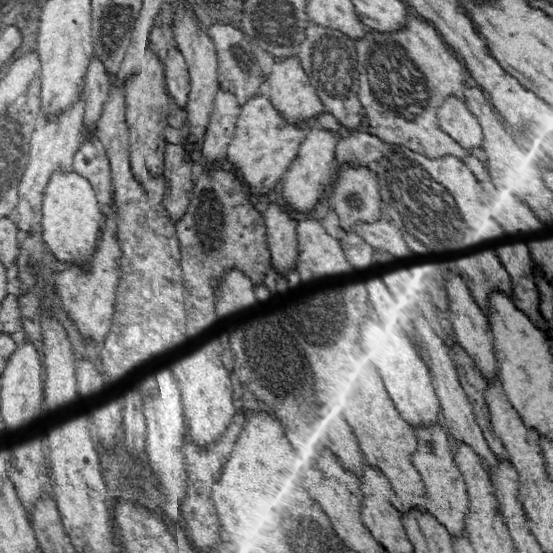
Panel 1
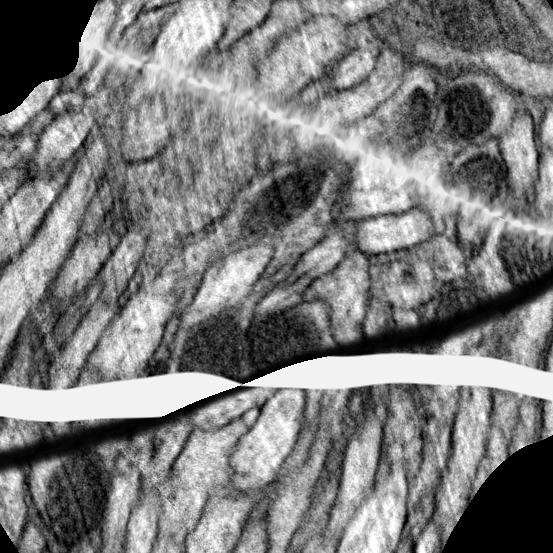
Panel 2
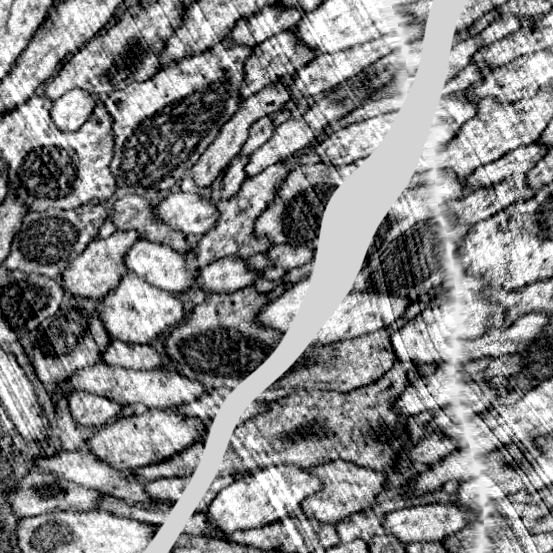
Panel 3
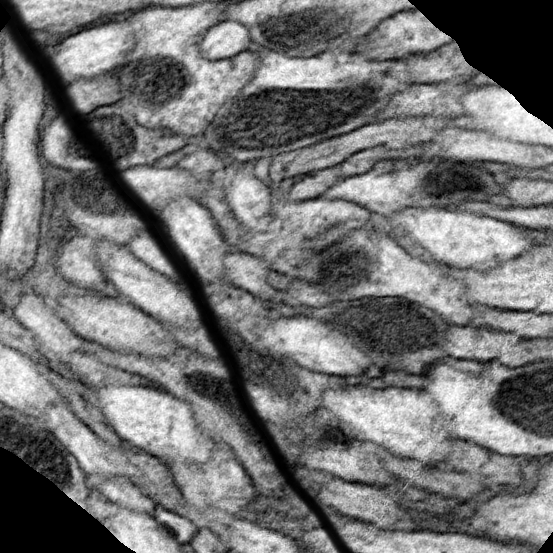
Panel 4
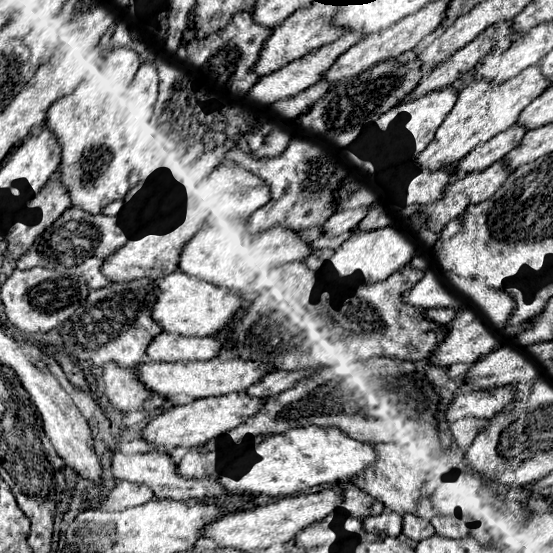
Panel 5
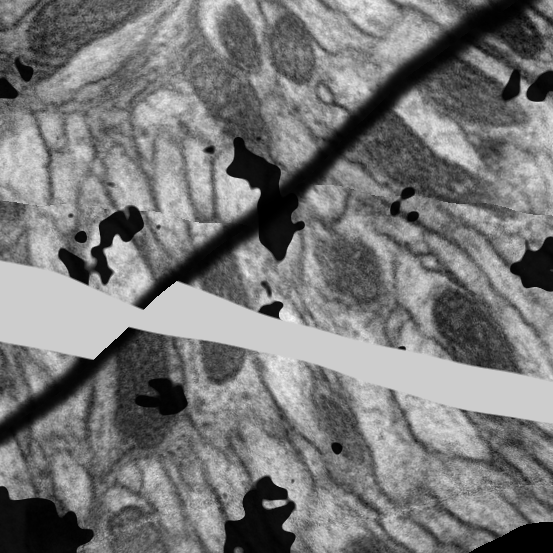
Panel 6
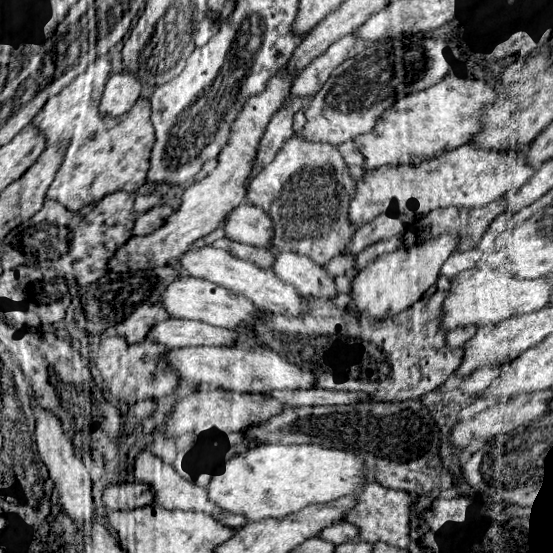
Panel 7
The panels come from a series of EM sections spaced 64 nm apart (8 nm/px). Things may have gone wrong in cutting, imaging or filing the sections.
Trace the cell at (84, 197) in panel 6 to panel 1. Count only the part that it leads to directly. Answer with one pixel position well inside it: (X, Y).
(91, 161)

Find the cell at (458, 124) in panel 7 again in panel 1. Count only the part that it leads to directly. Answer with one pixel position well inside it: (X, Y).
(405, 379)

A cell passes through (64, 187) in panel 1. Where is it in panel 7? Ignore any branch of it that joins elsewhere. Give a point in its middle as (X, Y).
(273, 482)

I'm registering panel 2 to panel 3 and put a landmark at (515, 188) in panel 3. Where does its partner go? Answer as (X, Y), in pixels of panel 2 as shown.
(136, 455)

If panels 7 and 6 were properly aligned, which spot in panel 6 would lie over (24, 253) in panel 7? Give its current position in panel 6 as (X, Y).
(278, 30)

